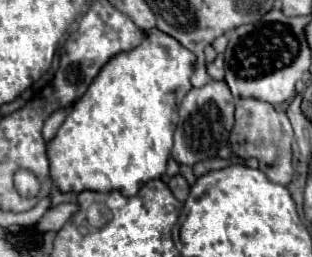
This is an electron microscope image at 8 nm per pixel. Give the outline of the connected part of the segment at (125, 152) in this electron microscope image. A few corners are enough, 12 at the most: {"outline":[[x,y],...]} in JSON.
{"outline":[[159,29],[47,143],[59,191],[135,195],[171,155],[195,55]]}

